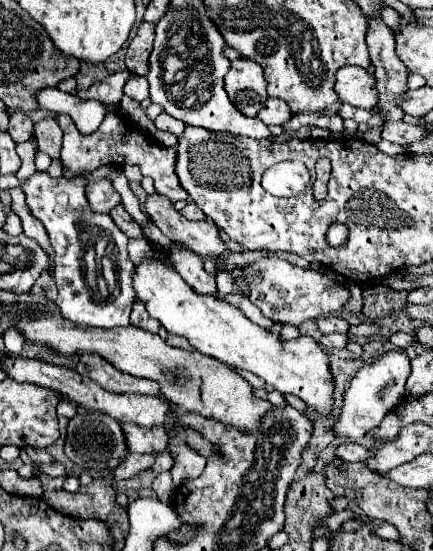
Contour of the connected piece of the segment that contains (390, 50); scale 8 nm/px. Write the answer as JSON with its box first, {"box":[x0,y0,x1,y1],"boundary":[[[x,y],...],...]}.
{"box":[366,19,408,121],"boundary":[[[368,19],[366,45],[370,61],[374,65],[376,89],[380,93],[380,109],[386,121],[400,121],[404,113],[394,101],[404,91],[408,91],[406,87],[408,71],[404,69],[404,63],[396,57],[394,31],[382,19]]]}

